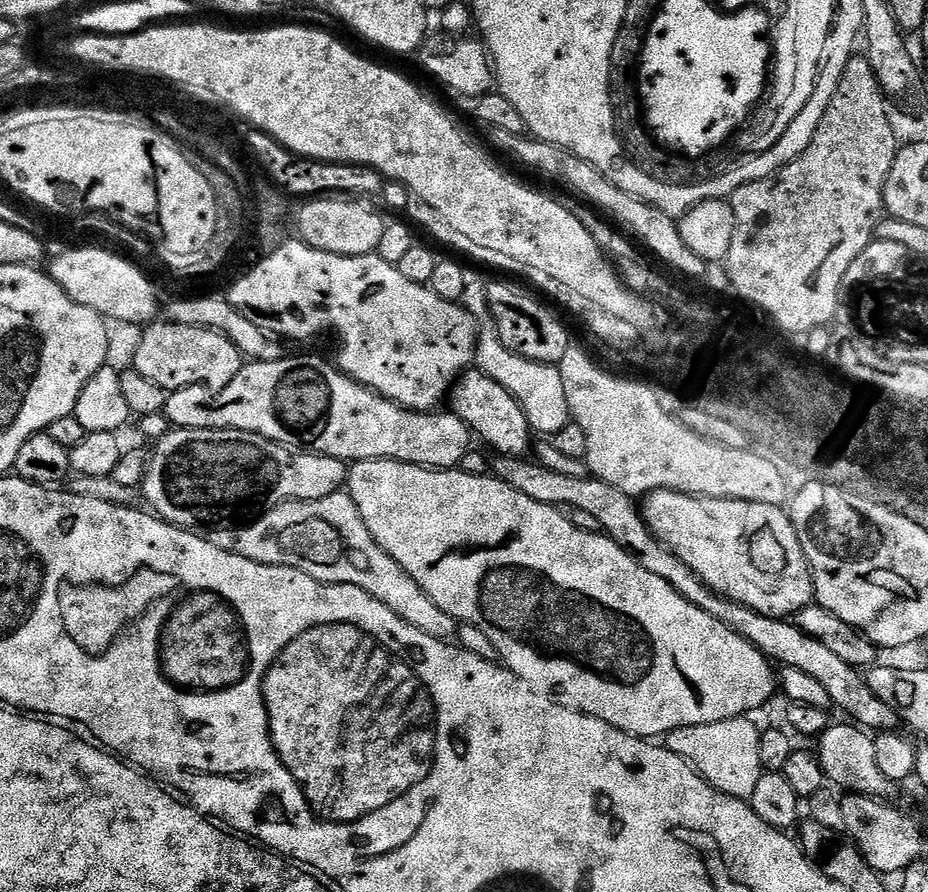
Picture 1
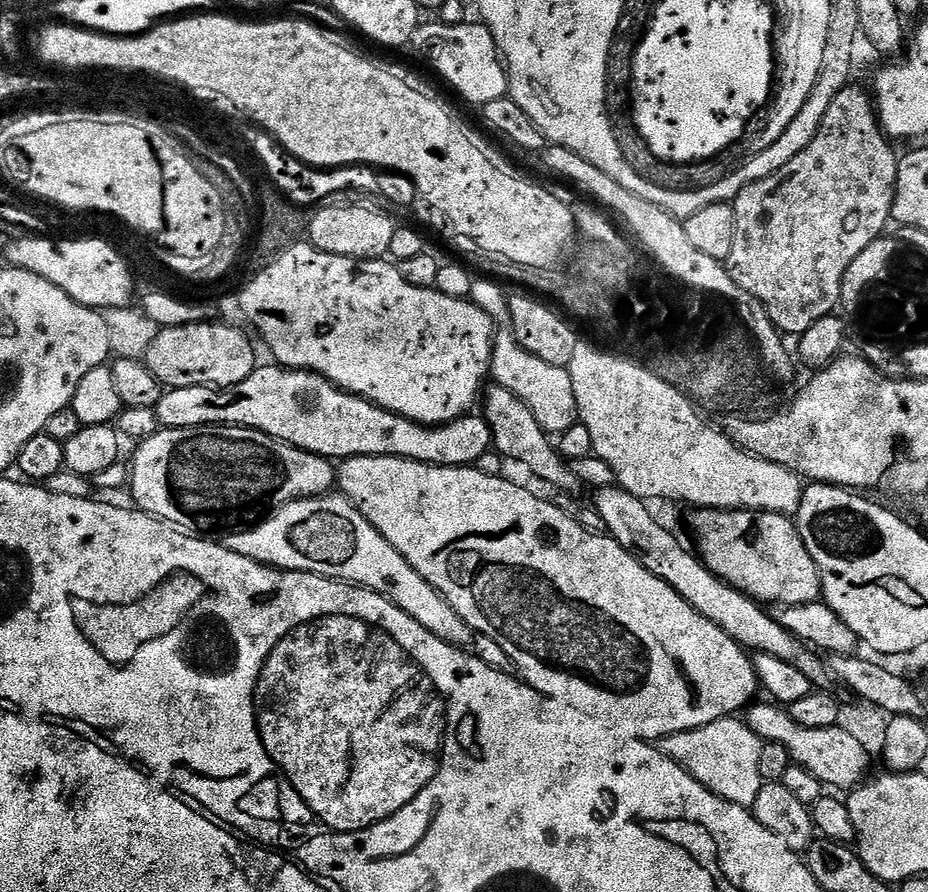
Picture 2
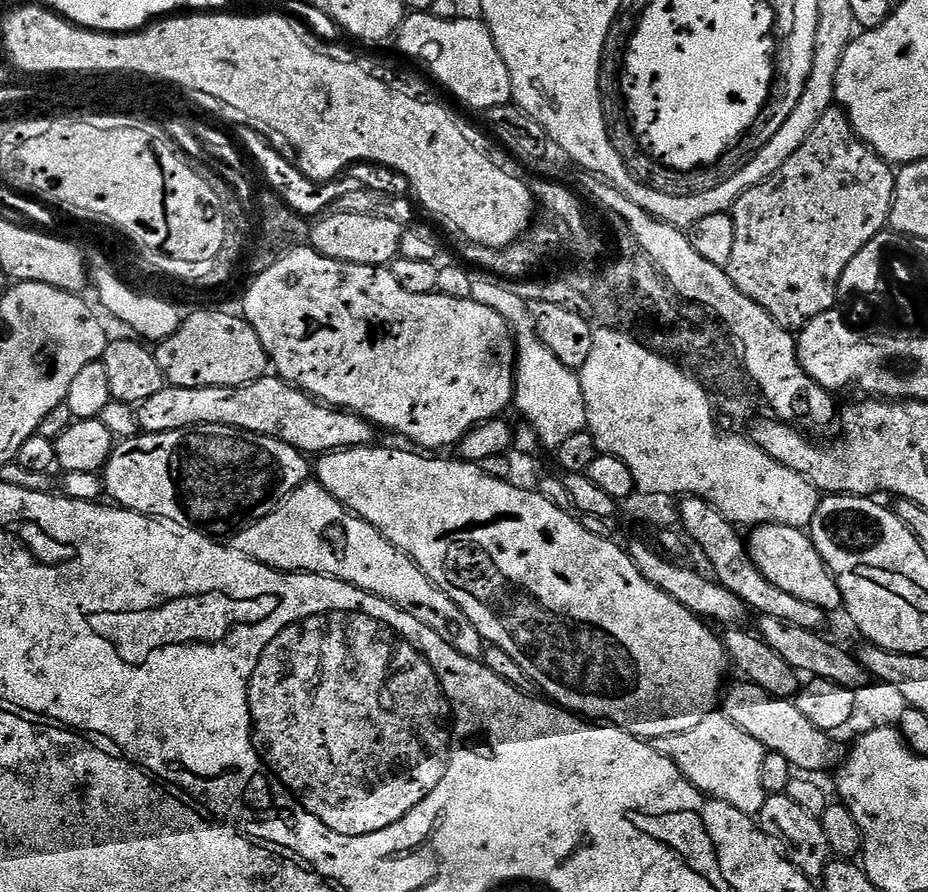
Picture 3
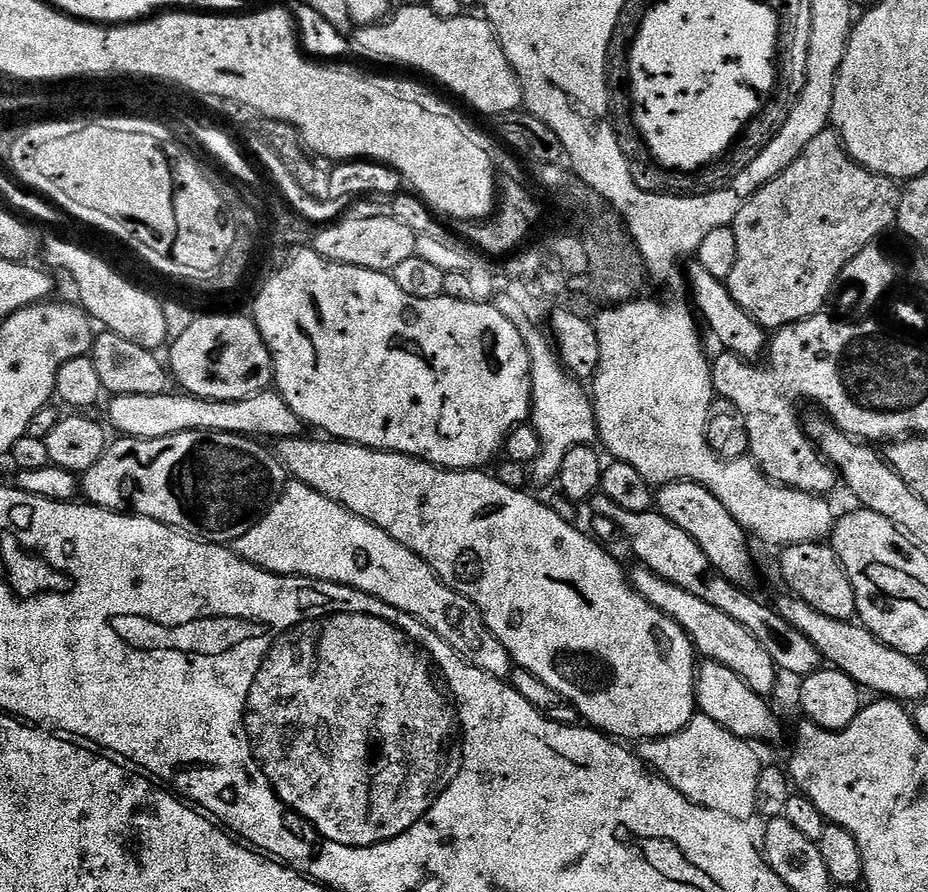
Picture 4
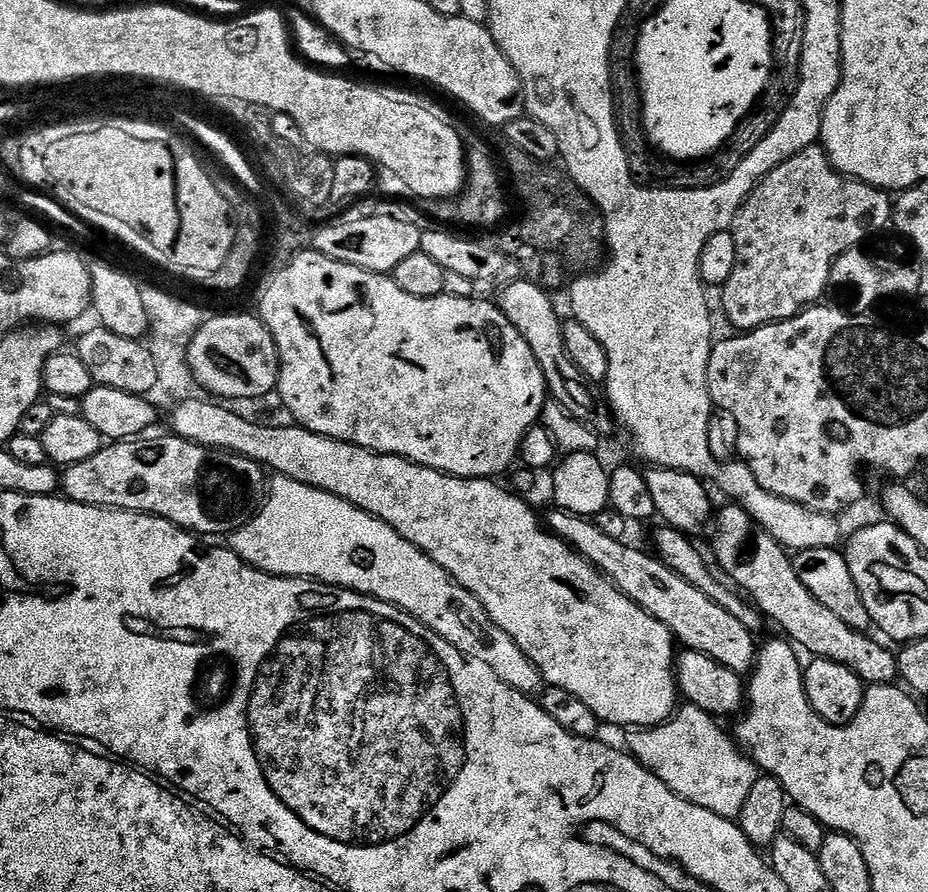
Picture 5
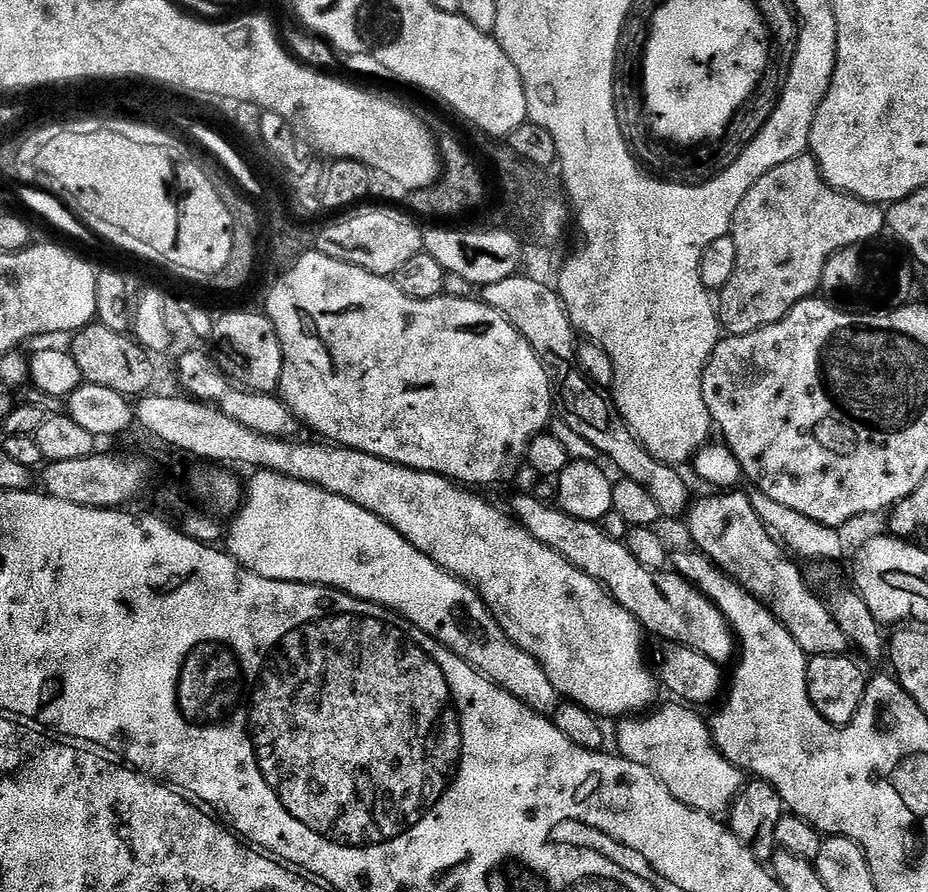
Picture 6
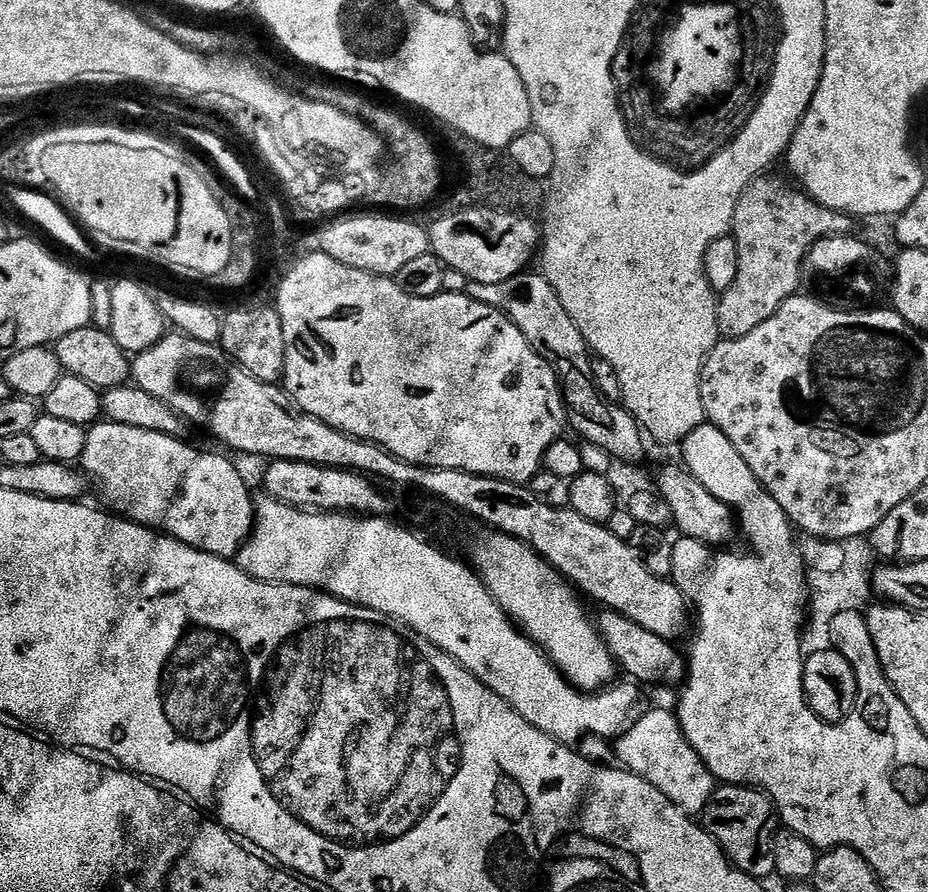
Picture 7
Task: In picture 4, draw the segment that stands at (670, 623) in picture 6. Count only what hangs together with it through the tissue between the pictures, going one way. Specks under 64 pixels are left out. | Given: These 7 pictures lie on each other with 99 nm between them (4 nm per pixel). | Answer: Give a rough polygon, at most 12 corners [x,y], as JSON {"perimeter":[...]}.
{"perimeter":[[646,567],[630,583],[705,661],[771,697],[778,669],[726,614]]}

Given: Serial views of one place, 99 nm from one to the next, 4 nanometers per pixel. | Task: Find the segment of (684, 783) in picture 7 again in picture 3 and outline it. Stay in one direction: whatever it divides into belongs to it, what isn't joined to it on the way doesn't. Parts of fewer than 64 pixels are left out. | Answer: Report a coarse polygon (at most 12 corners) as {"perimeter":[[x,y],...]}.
{"perimeter":[[709,714],[653,740],[704,795],[759,817],[766,750]]}

